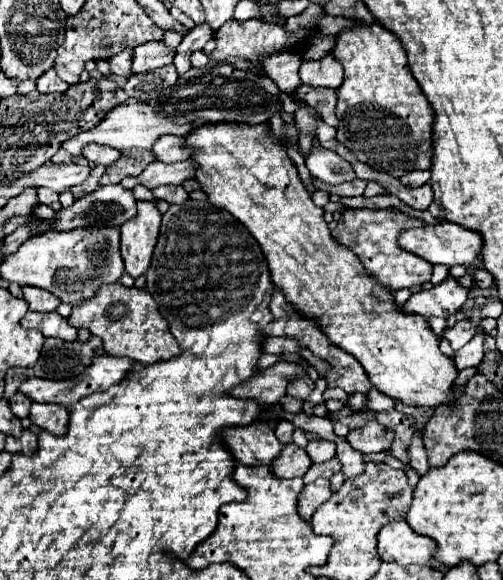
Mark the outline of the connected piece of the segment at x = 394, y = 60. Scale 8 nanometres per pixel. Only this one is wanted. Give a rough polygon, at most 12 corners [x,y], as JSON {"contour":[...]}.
{"contour":[[380,23],[338,35],[336,139],[392,177],[432,167],[434,111]]}

